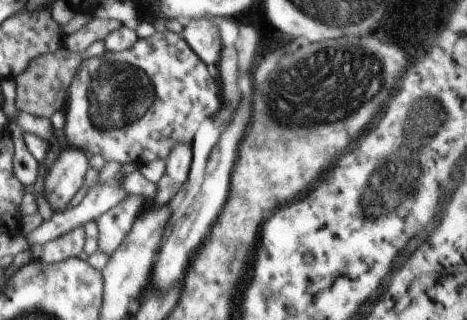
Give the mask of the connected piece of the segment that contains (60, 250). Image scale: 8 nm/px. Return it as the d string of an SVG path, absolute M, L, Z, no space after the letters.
M76 228L60 238L48 240L42 245L33 244L29 248L32 251L33 259L44 263L53 264L69 257L79 257L84 252L84 241L86 240L84 228Z

